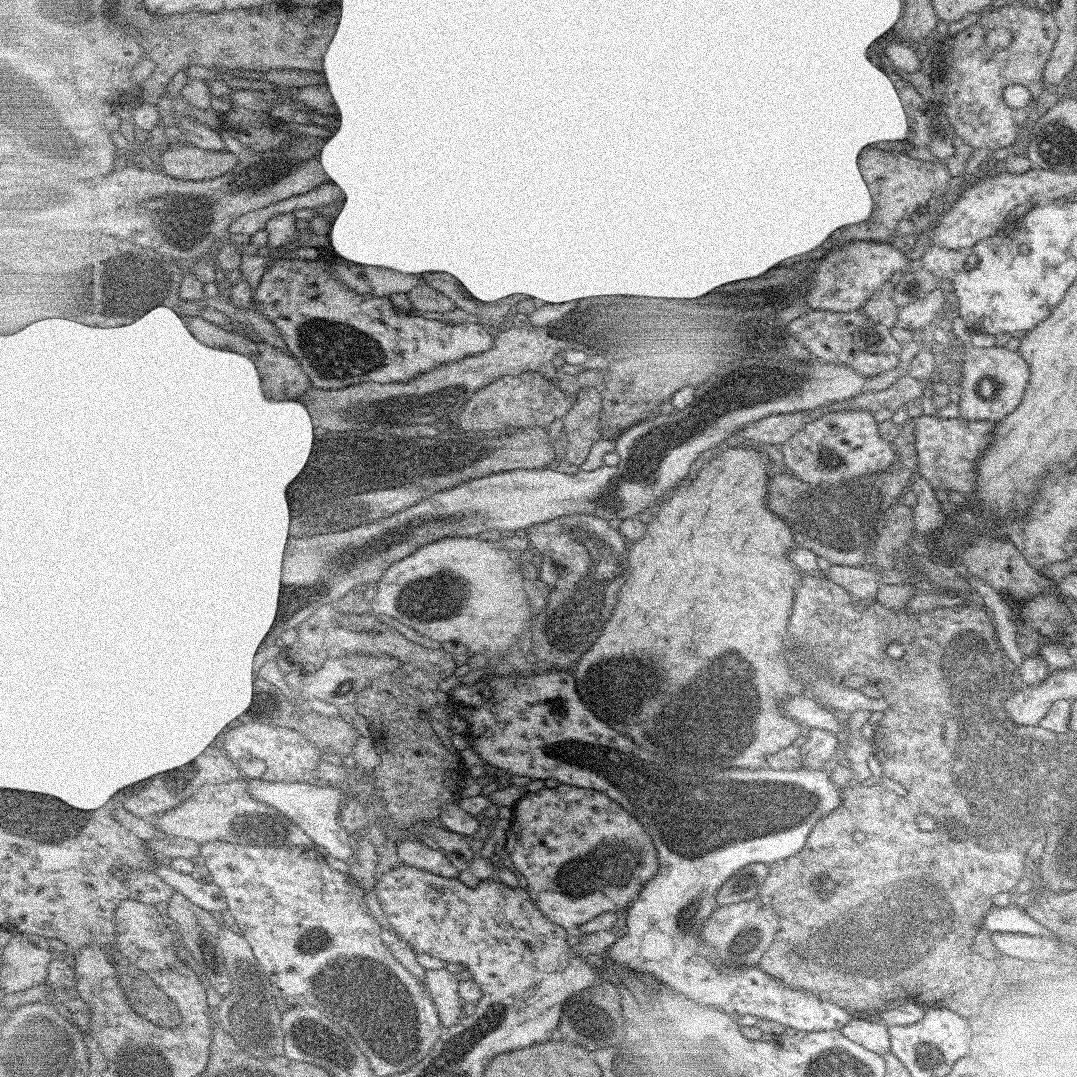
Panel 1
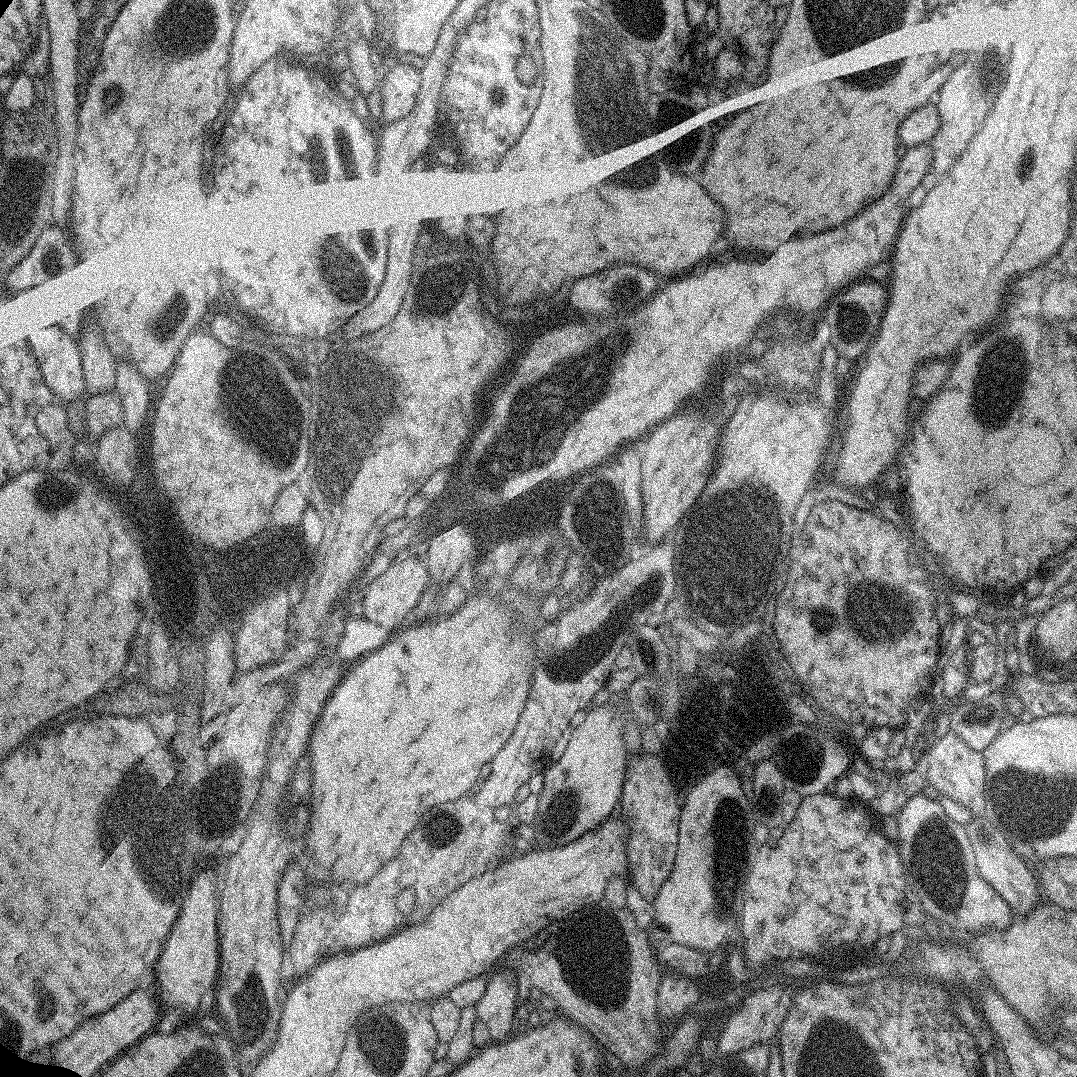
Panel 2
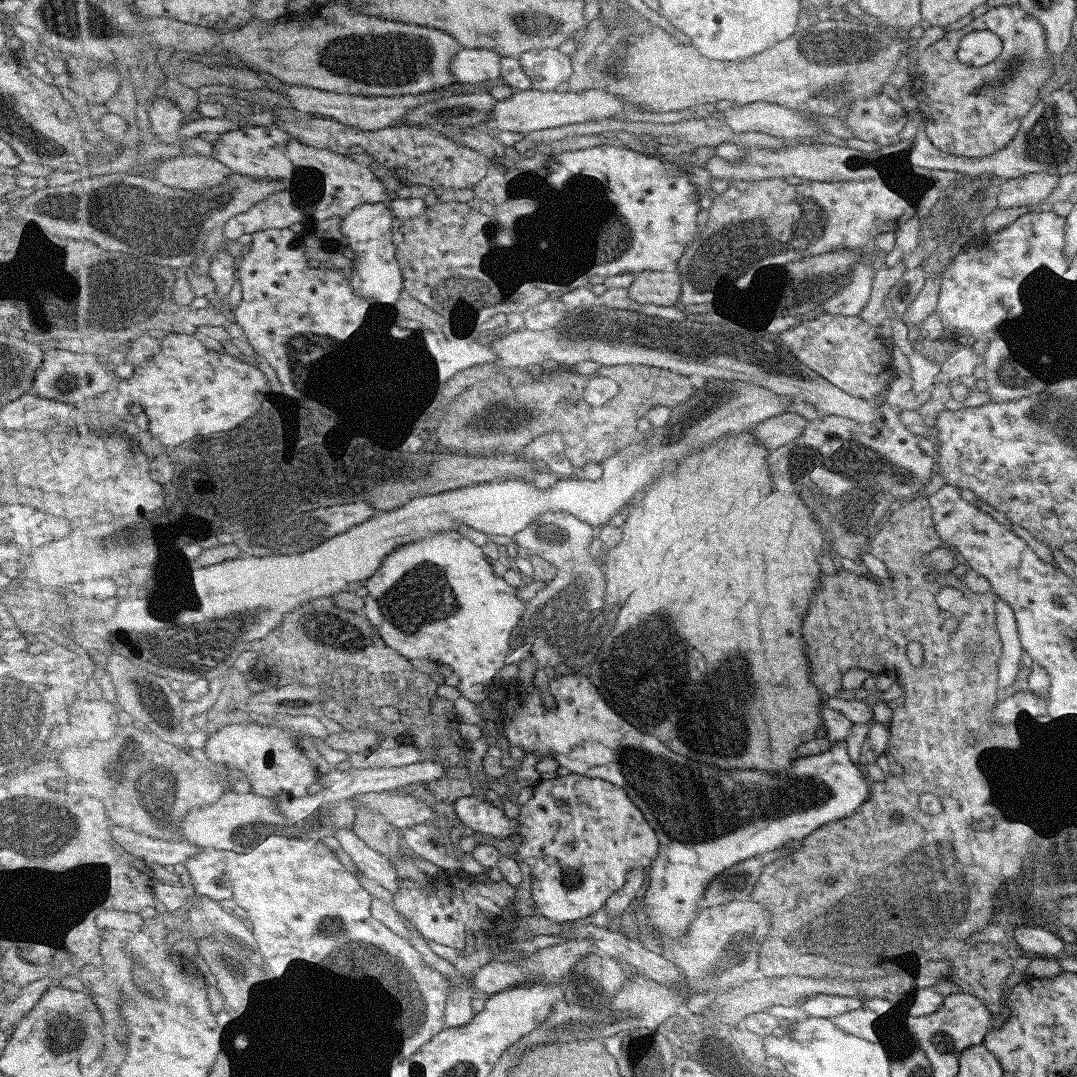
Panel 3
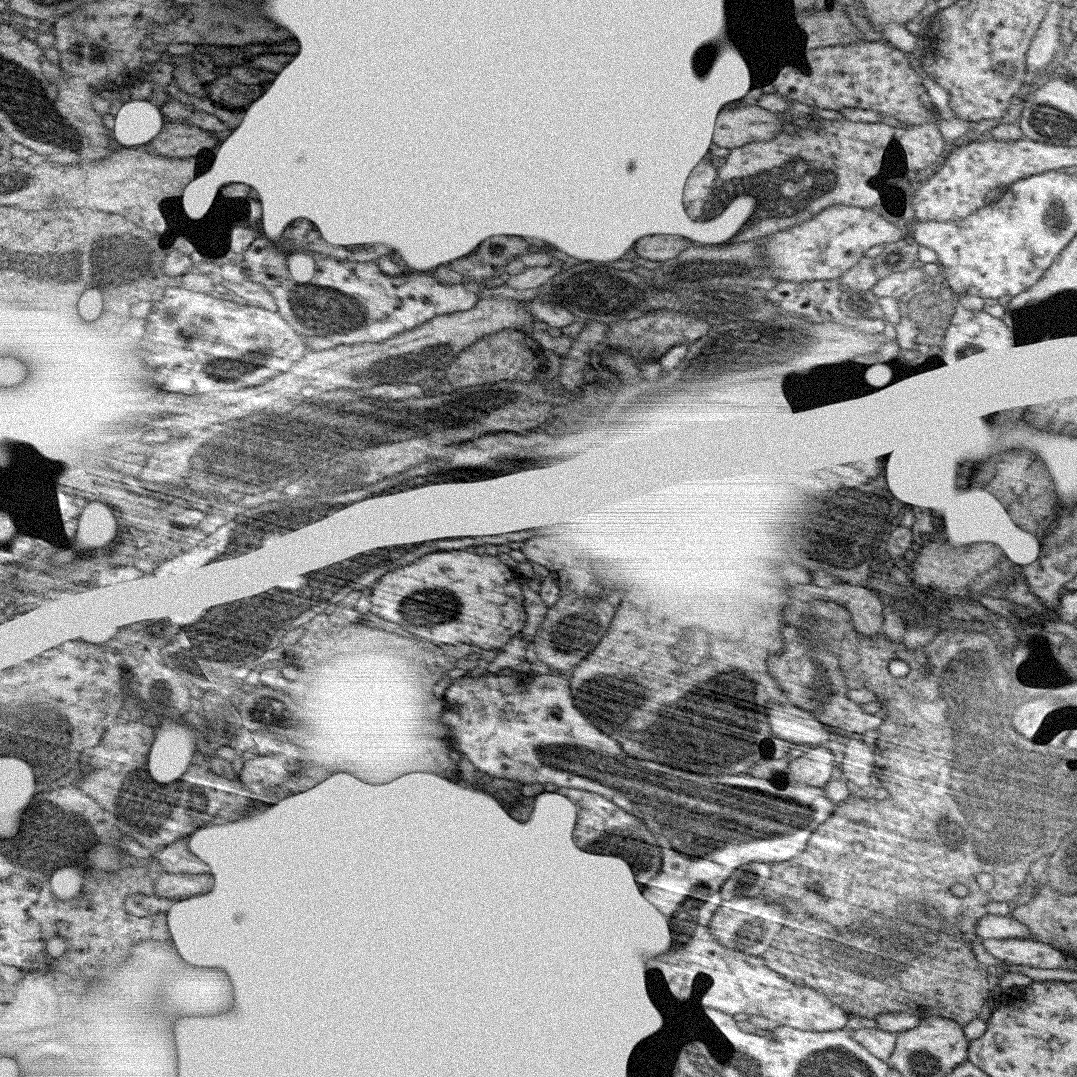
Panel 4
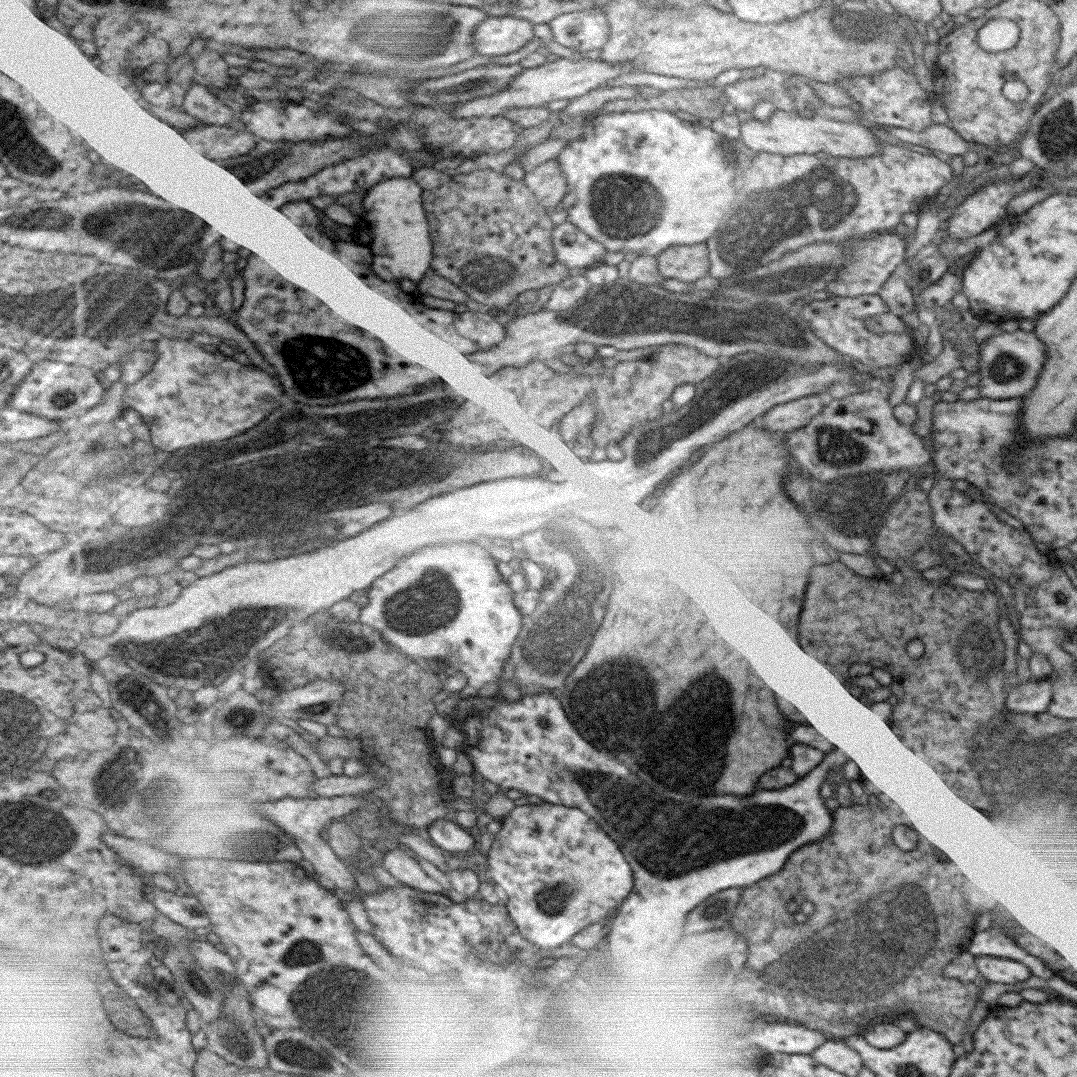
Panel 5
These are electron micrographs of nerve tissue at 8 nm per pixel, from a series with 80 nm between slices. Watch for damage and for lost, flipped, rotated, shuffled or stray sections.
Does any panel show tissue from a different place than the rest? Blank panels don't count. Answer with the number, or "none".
2

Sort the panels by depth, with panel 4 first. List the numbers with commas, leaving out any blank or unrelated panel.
4, 1, 5, 3

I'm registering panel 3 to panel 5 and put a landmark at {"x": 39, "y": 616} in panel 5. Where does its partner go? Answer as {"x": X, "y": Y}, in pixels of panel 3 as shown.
{"x": 43, "y": 605}

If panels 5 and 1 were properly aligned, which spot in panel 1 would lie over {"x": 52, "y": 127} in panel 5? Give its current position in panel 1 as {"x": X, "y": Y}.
{"x": 71, "y": 104}

